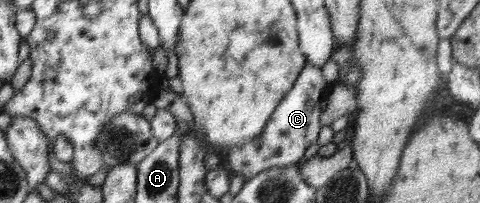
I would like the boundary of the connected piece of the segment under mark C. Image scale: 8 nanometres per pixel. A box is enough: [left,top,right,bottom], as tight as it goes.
[227,65,329,182]

